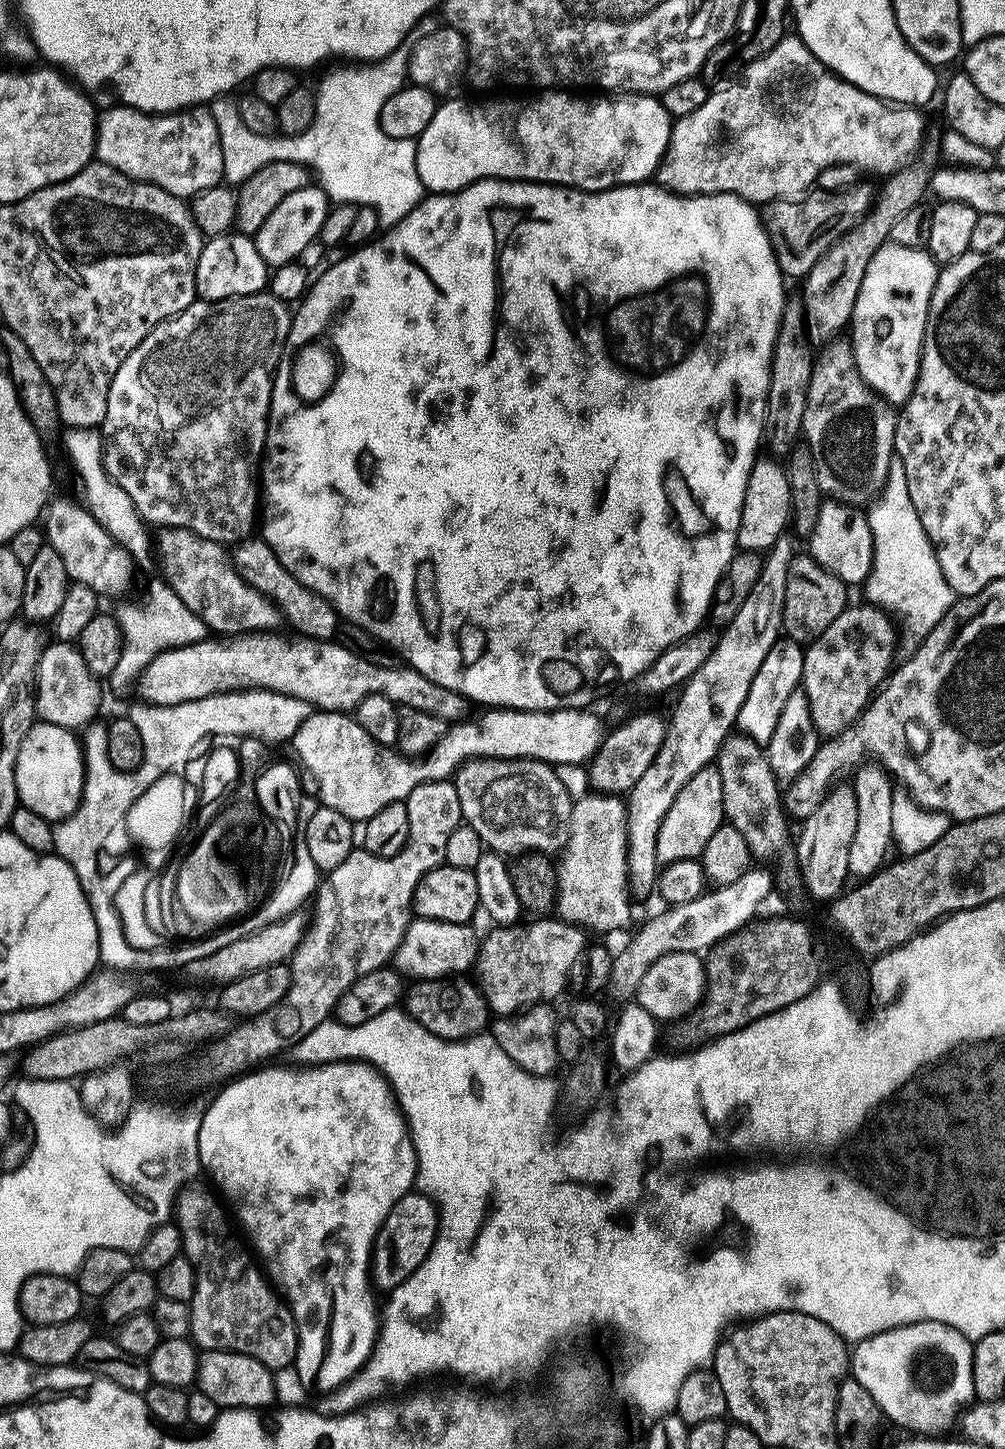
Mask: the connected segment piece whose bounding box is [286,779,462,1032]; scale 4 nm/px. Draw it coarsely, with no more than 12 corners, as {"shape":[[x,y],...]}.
{"shape":[[451,779],[410,790],[390,858],[353,850],[290,959],[304,1032],[385,967],[462,823]]}

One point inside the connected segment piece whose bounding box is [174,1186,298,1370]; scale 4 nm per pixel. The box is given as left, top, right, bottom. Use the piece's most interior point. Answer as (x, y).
(233, 1309)

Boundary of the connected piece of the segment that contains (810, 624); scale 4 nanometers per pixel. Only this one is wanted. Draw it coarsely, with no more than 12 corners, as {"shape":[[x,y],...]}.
{"shape":[[811,554],[793,555],[782,632],[814,643],[850,588]]}

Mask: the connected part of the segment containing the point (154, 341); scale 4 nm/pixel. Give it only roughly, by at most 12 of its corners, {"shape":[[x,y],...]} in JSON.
{"shape":[[193,300],[118,366],[104,468],[136,513],[258,520],[293,313]]}

